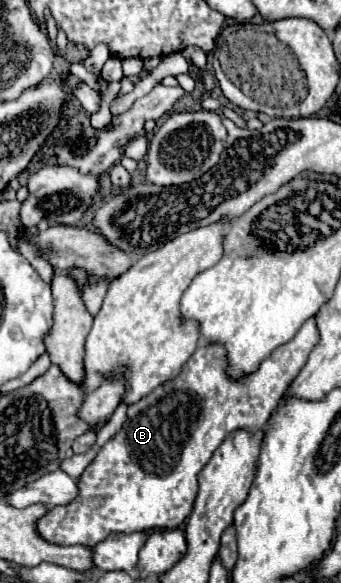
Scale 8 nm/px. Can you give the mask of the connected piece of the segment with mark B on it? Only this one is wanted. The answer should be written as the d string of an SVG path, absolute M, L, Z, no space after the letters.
M310 318L304 326L296 332L296 336L280 346L272 358L264 360L260 368L246 376L242 382L230 380L224 374L226 366L226 352L222 346L206 346L200 344L190 360L184 364L182 372L176 380L162 384L152 394L144 396L144 400L128 406L128 418L122 424L120 432L114 434L96 454L96 458L88 464L84 474L80 476L80 496L76 502L68 506L50 508L38 522L36 532L42 540L60 546L74 546L82 544L94 548L102 542L108 534L132 534L132 532L146 532L154 528L178 528L184 520L192 514L194 498L198 492L198 474L208 464L216 448L226 440L228 434L236 430L258 432L272 412L278 408L280 400L284 398L286 390L290 388L292 380L298 376L300 368L306 364L310 350L318 344L318 328L316 320Z

